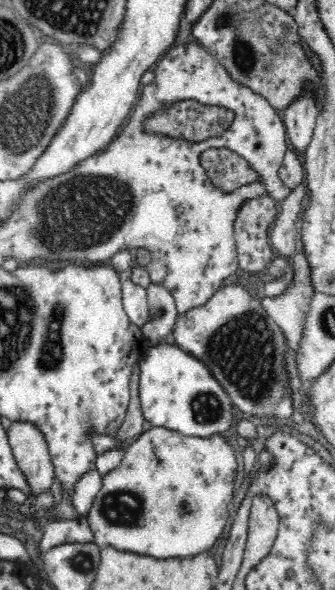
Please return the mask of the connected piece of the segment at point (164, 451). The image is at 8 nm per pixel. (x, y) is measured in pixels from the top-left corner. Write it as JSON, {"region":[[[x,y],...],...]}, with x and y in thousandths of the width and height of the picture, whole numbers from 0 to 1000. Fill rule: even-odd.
{"region":[[[451,725],[433,734],[421,734],[409,742],[388,749],[382,759],[370,766],[358,790],[325,800],[307,808],[307,825],[293,836],[281,849],[278,863],[257,873],[266,885],[278,915],[301,929],[313,924],[346,925],[352,932],[376,932],[406,939],[430,939],[430,942],[454,942],[454,946],[504,947],[537,942],[567,942],[573,939],[597,939],[603,932],[636,929],[639,919],[657,912],[675,881],[687,875],[687,858],[693,858],[693,844],[699,844],[699,827],[704,827],[704,803],[710,800],[710,780],[693,769],[699,759],[681,746],[669,744],[648,731],[639,736],[606,737],[603,741],[558,741],[543,734],[510,732],[490,725]]]}

